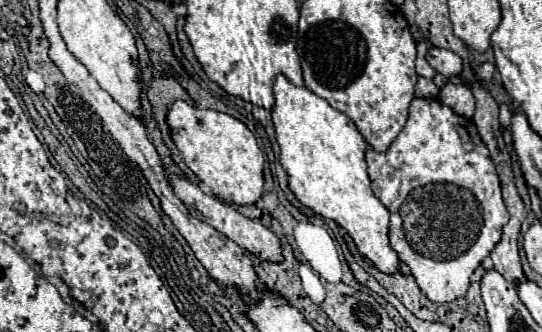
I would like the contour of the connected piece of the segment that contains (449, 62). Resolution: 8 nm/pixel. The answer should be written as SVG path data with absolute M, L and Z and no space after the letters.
M430 47L428 49L428 63L430 63L430 67L434 67L436 73L440 73L444 77L452 77L462 71L462 59L448 49Z

